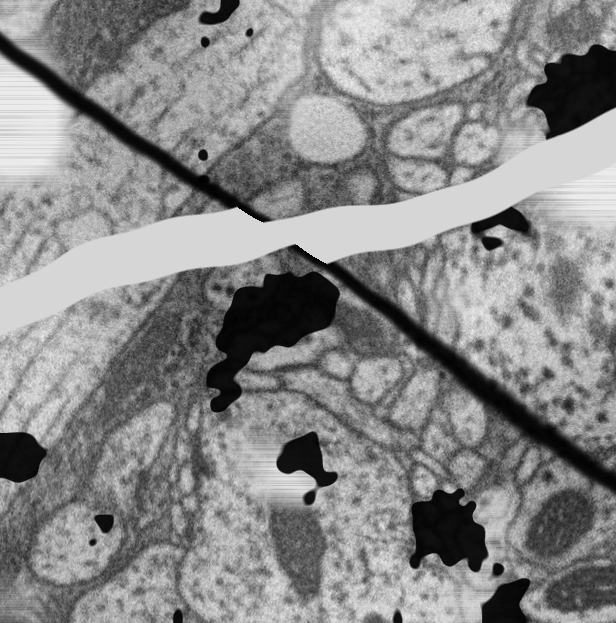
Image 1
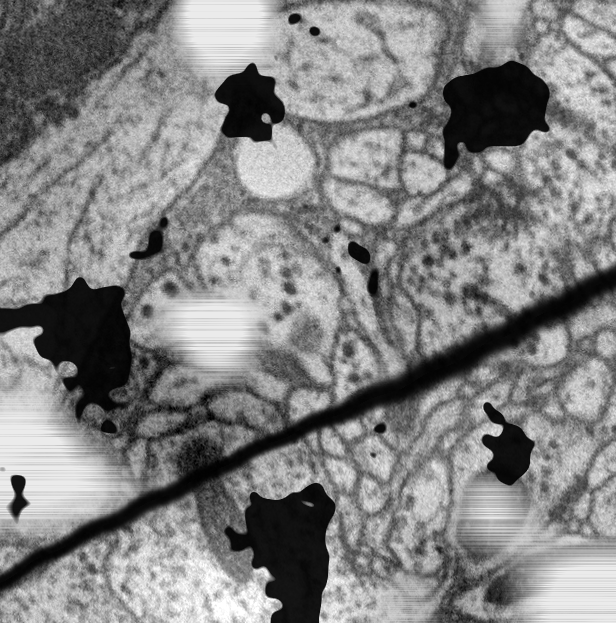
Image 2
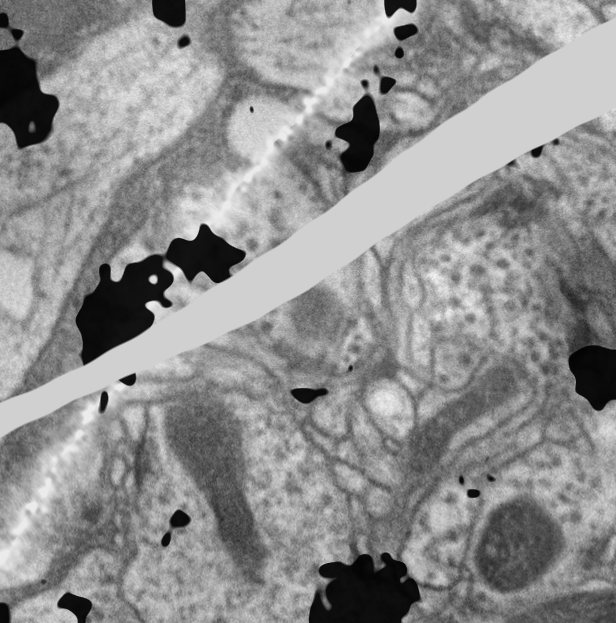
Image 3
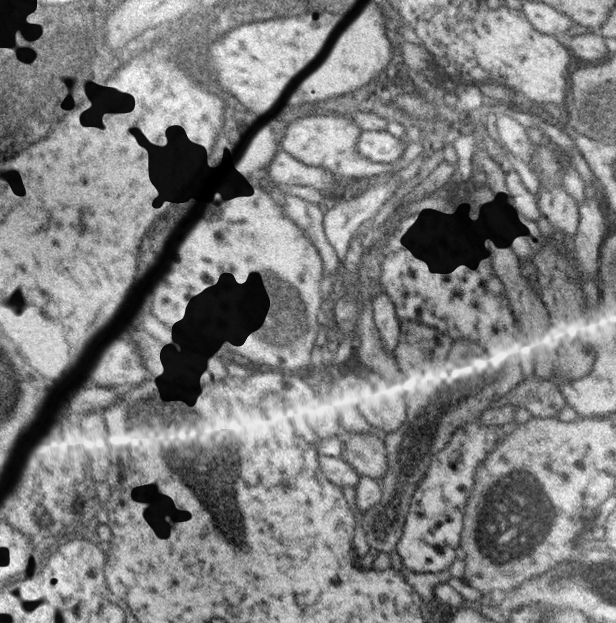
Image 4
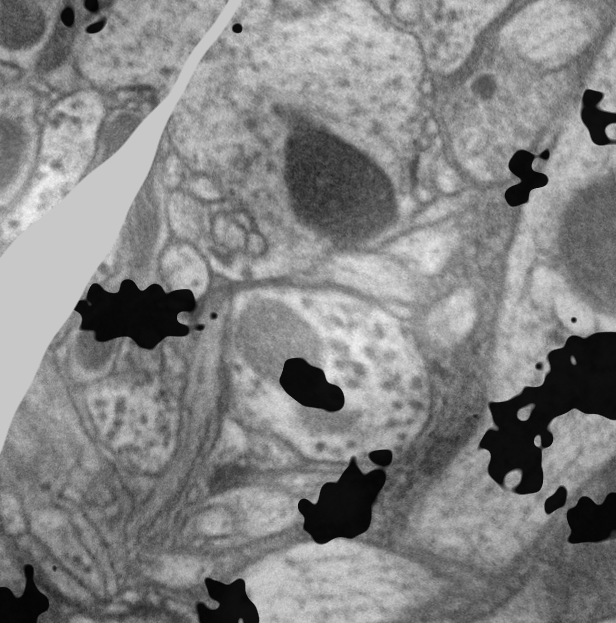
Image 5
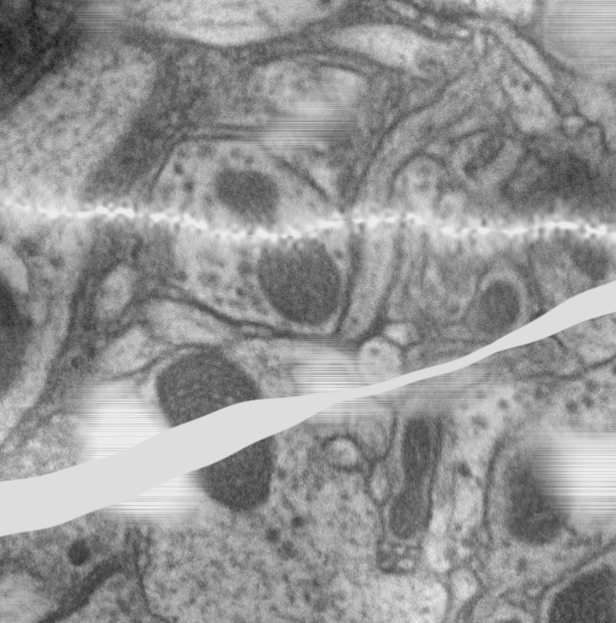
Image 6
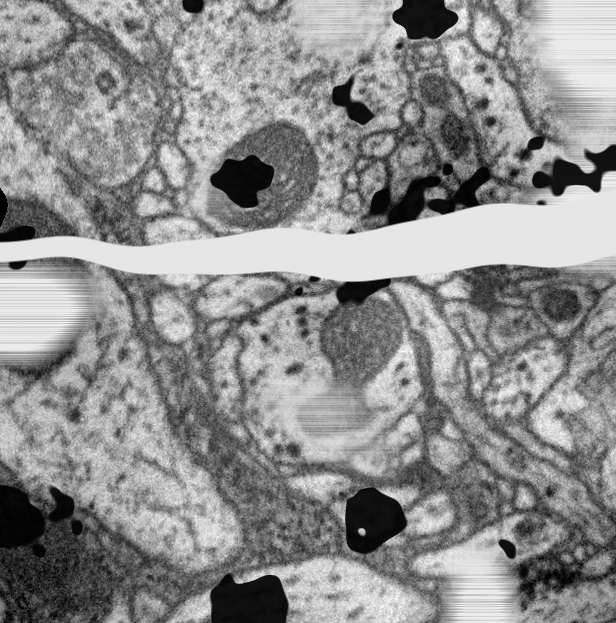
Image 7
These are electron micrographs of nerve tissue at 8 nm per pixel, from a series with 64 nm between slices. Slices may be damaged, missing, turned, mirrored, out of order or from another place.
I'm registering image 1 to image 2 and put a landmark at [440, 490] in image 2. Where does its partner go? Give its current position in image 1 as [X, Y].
[515, 498]

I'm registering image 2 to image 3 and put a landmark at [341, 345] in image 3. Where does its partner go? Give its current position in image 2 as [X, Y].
[340, 373]

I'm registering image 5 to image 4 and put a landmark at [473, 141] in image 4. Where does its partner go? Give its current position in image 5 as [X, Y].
[126, 556]

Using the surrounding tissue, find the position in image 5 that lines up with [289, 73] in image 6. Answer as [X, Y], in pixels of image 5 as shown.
[272, 520]

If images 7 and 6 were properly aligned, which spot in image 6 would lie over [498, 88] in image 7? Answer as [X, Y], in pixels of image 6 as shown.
[467, 516]

